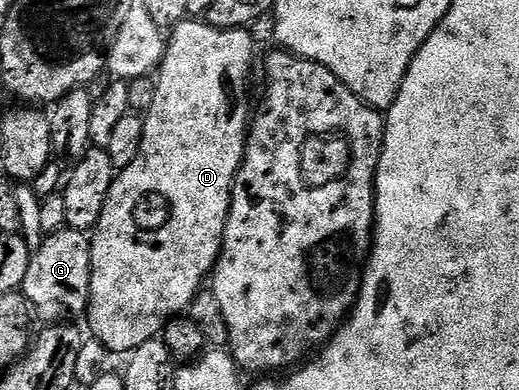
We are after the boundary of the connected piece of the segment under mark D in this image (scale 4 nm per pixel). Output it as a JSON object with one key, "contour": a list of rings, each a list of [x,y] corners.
{"contour":[[[183,21],[169,32],[168,42],[165,44],[165,55],[161,66],[156,71],[158,92],[155,93],[154,100],[150,103],[150,112],[144,115],[142,143],[139,145],[137,154],[117,172],[107,200],[104,201],[98,226],[93,229],[90,241],[92,269],[90,270],[90,305],[88,308],[89,334],[98,339],[110,353],[133,353],[138,347],[153,340],[171,319],[181,316],[189,308],[198,292],[203,290],[205,283],[202,282],[205,279],[207,282],[211,278],[214,268],[218,265],[218,257],[222,254],[226,218],[230,212],[230,195],[234,192],[234,179],[242,167],[242,158],[246,155],[248,124],[252,119],[250,99],[246,96],[246,90],[250,87],[250,70],[254,67],[254,39],[249,35],[250,33],[246,29],[237,31],[216,29],[205,21]]]}

